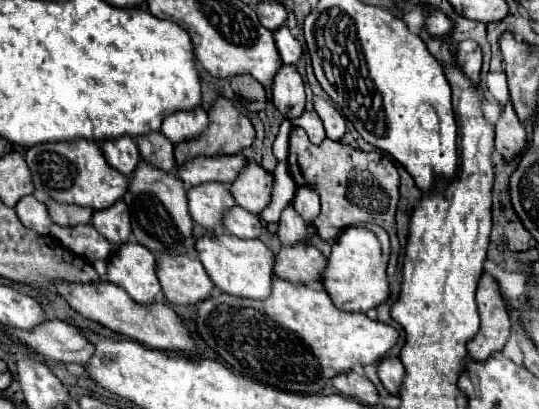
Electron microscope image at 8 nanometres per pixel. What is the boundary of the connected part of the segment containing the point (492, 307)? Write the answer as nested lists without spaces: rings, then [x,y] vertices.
[[[484,272],[480,278],[476,304],[480,312],[480,330],[472,342],[468,342],[468,354],[472,360],[484,362],[492,354],[500,352],[510,338],[510,318],[506,304],[496,280],[488,272]]]

